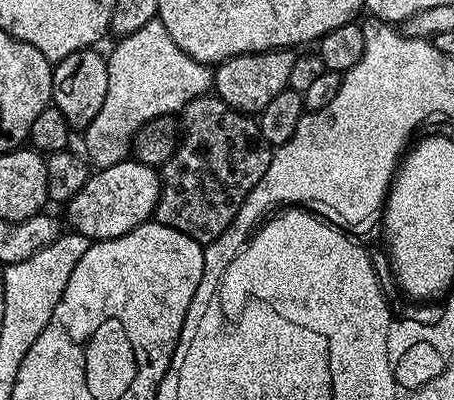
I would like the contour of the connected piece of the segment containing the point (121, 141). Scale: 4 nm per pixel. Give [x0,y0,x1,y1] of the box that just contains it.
[82,20,213,170]

